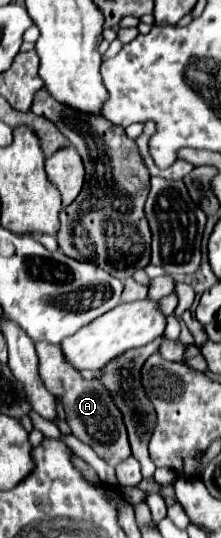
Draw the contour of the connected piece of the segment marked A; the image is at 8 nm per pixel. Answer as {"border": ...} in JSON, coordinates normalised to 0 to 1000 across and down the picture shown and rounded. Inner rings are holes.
{"border":[[[163,636],[172,665],[181,665],[181,695],[208,714],[208,721],[281,740],[290,766],[299,766],[299,784],[326,799],[326,807],[398,825],[471,859],[498,866],[543,862],[570,855],[597,836],[570,807],[570,792],[552,781],[543,758],[516,751],[498,725],[452,710],[452,706],[380,706],[353,688],[335,688],[271,654],[271,643],[226,643],[208,636]]]}

